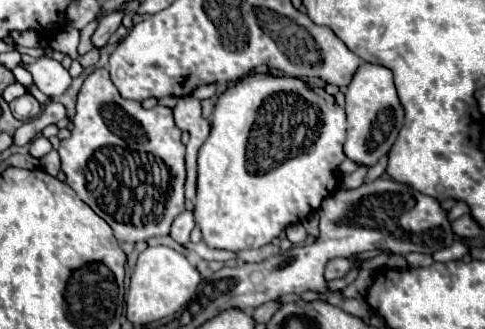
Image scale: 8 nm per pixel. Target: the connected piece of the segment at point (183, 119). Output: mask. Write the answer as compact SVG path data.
M192 95L178 99L178 105L174 107L174 121L176 121L178 129L182 129L190 135L190 143L186 145L185 153L185 166L188 175L186 175L184 193L185 198L192 201L196 195L196 153L210 133L210 123L202 115L200 101L194 99Z

